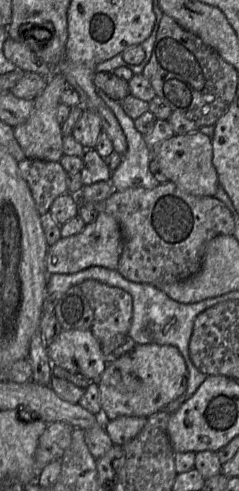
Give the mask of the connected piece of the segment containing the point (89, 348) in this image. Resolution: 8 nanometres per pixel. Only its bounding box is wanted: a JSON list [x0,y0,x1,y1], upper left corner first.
[47,329,107,381]

